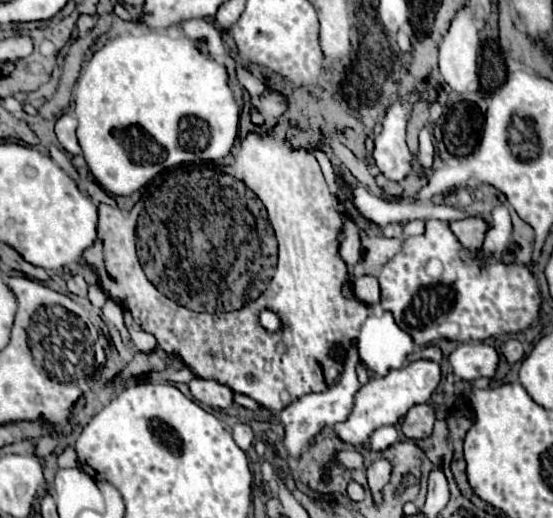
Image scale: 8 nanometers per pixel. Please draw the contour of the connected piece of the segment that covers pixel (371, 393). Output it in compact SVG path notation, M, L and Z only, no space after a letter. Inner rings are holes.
M416 359L412 361L410 365L402 367L402 369L396 369L396 371L390 371L388 375L380 377L372 377L366 385L362 385L362 389L358 391L356 395L356 405L348 417L348 421L342 421L342 423L336 423L334 425L334 431L338 433L338 437L344 441L344 443L352 443L352 445L362 445L368 441L370 433L376 429L376 427L382 427L382 425L396 425L410 407L418 405L418 403L426 403L430 401L434 389L438 387L440 383L440 365L436 361L430 361L430 359Z

